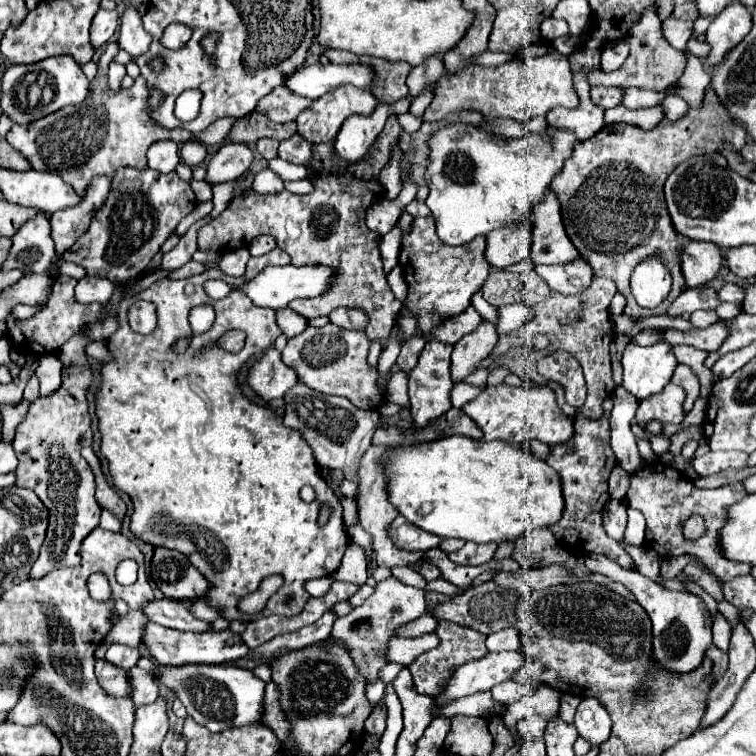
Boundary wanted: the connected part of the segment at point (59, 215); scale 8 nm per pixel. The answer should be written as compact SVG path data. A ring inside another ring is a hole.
M95 177L81 205L73 209L63 209L51 215L51 229L53 229L51 233L59 253L67 251L81 237L81 233L89 229L89 221L95 217L97 209L101 209L101 205L105 203L105 197L109 197L109 191L111 191L109 179Z

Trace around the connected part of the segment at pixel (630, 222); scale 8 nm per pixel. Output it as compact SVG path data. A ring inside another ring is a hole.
M707 87L701 107L689 107L685 117L677 121L663 119L649 131L629 123L607 125L591 139L575 145L573 157L565 161L561 175L551 183L551 191L561 203L563 225L571 243L593 267L593 275L607 277L617 285L617 291L627 299L623 311L627 315L665 315L685 285L679 251L683 243L691 241L689 237L677 237L677 231L669 221L663 183L679 163L693 155L719 153L719 147L723 145L731 145L735 151L743 149L747 143L747 133L741 129L741 125L729 121L723 111L725 109L717 101L715 91ZM721 133L725 133L725 137L721 137ZM653 253L659 253L673 273L673 289L659 305L659 311L639 307L629 291L631 271L639 261Z

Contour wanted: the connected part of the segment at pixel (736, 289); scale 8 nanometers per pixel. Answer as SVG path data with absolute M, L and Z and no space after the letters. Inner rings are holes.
M725 283L725 285L719 289L719 297L721 297L723 301L733 301L733 303L741 305L743 299L745 299L745 289L743 289L741 285L737 285L737 283Z

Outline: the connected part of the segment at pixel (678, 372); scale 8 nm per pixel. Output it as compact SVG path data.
M681 363L681 365L677 365L671 383L681 385L681 387L685 389L687 399L685 399L685 403L683 403L683 409L685 409L685 413L689 413L689 411L693 409L693 403L695 403L695 400L699 397L699 381L697 381L697 377L693 375L693 371L691 371L687 365Z

